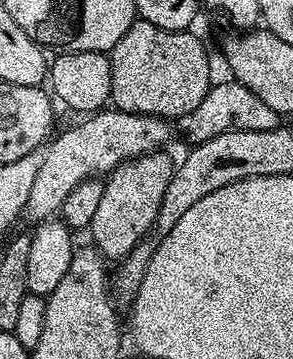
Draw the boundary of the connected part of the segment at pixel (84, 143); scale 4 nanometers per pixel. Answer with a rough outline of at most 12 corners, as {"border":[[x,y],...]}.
{"border":[[99,110],[45,145],[21,215],[51,219],[85,180],[165,149],[161,116]]}

